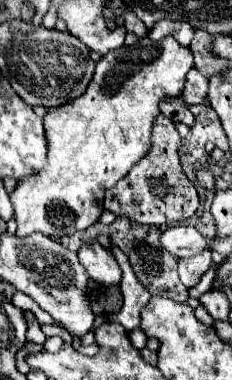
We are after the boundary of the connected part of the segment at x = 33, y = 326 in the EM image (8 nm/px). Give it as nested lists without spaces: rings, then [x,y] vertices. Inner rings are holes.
[[[25,310],[25,317],[27,318],[28,330],[26,334],[26,342],[24,346],[28,342],[37,343],[43,345],[47,339],[46,335],[41,330],[41,327],[34,316],[34,314],[30,311]]]

